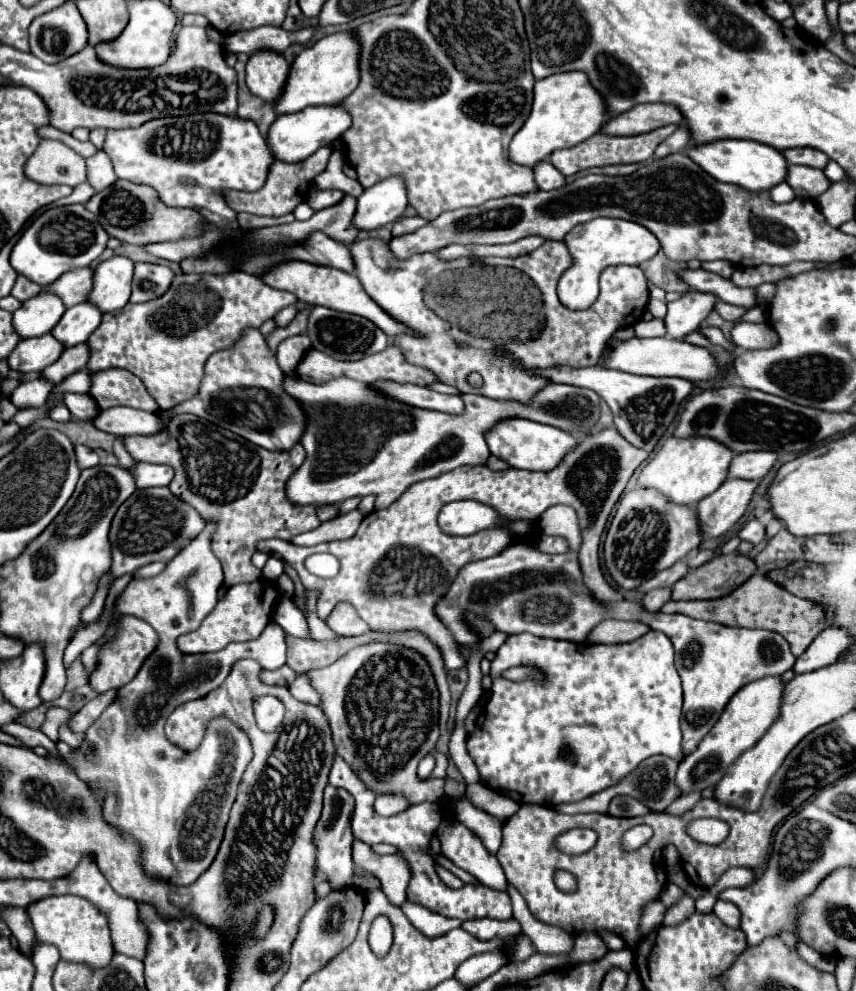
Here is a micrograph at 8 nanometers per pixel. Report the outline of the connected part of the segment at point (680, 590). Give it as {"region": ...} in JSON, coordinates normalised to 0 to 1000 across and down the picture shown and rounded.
{"region":[[[840,560],[824,570],[805,576],[786,590],[786,606],[840,604],[859,596],[884,576],[880,564],[870,560]]]}

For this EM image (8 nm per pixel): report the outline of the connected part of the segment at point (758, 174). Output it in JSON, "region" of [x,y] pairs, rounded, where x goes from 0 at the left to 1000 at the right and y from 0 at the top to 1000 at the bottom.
{"region":[[[847,140],[828,146],[810,146],[803,148],[803,156],[819,169],[824,171],[833,181],[842,185],[856,185],[875,195],[887,195],[887,193],[901,193],[910,185],[919,181],[919,162],[915,160],[915,154],[884,144],[884,142],[866,142],[866,140]]]}

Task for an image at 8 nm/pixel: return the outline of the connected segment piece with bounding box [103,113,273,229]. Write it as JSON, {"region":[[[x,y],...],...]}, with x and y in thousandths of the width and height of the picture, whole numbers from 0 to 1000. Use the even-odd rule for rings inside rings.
{"region":[[[228,114],[228,116],[218,116],[218,118],[190,118],[190,120],[179,120],[172,122],[165,128],[158,130],[125,130],[125,140],[120,146],[120,152],[127,156],[127,160],[132,162],[134,169],[134,177],[139,181],[148,181],[155,185],[169,185],[176,187],[179,191],[183,191],[183,195],[188,197],[188,203],[200,207],[200,209],[223,209],[230,211],[232,215],[239,217],[239,221],[258,231],[277,230],[277,215],[273,214],[265,206],[261,199],[263,191],[279,191],[279,193],[300,193],[303,189],[307,189],[310,181],[312,181],[312,173],[314,166],[319,164],[319,158],[310,146],[307,136],[303,134],[298,122],[293,120],[282,120],[277,116],[258,116],[258,114]],[[209,124],[218,124],[223,130],[223,138],[225,140],[225,148],[230,148],[230,156],[228,160],[211,160],[211,158],[202,158],[202,156],[183,156],[176,148],[176,140],[181,138],[186,128],[200,128],[200,126],[209,126]]]}

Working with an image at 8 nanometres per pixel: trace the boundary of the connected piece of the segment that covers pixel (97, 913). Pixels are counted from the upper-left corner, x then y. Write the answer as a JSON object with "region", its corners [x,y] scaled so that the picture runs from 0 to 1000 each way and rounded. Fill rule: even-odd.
{"region":[[[67,903],[67,905],[53,905],[43,911],[39,911],[39,917],[32,917],[41,950],[39,956],[46,952],[64,954],[71,962],[74,970],[81,972],[99,972],[106,978],[125,976],[134,964],[134,956],[127,941],[127,931],[121,921],[111,913],[106,913],[102,907],[83,905],[83,903]]]}

